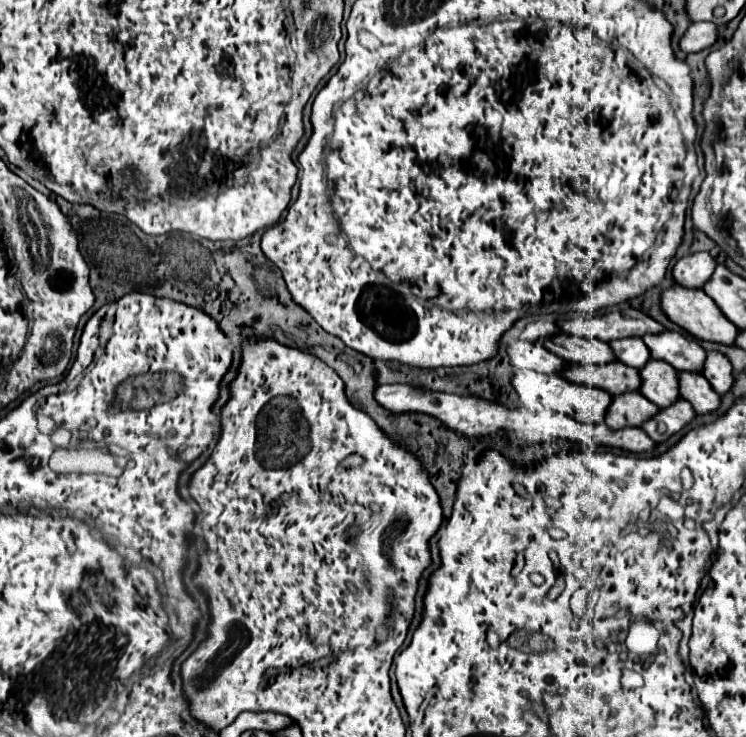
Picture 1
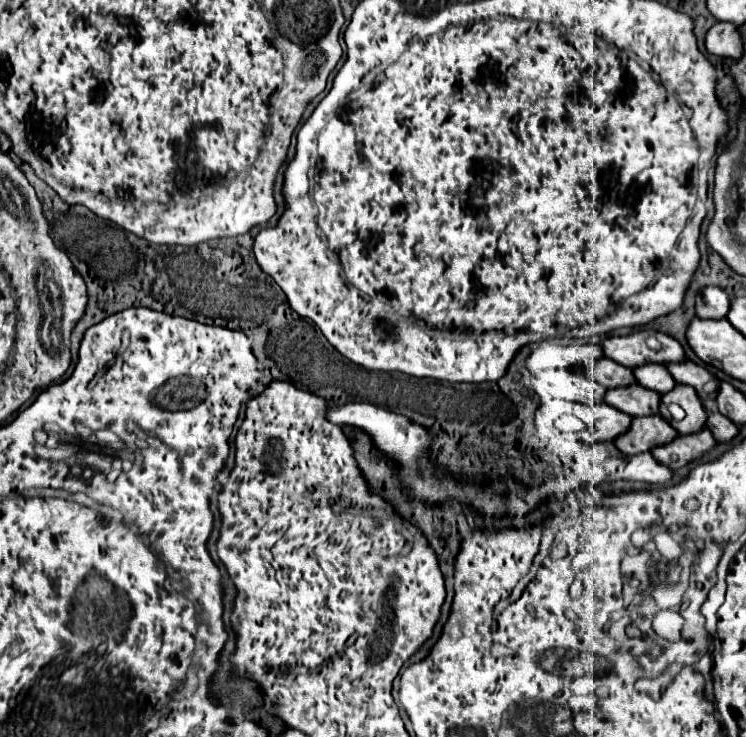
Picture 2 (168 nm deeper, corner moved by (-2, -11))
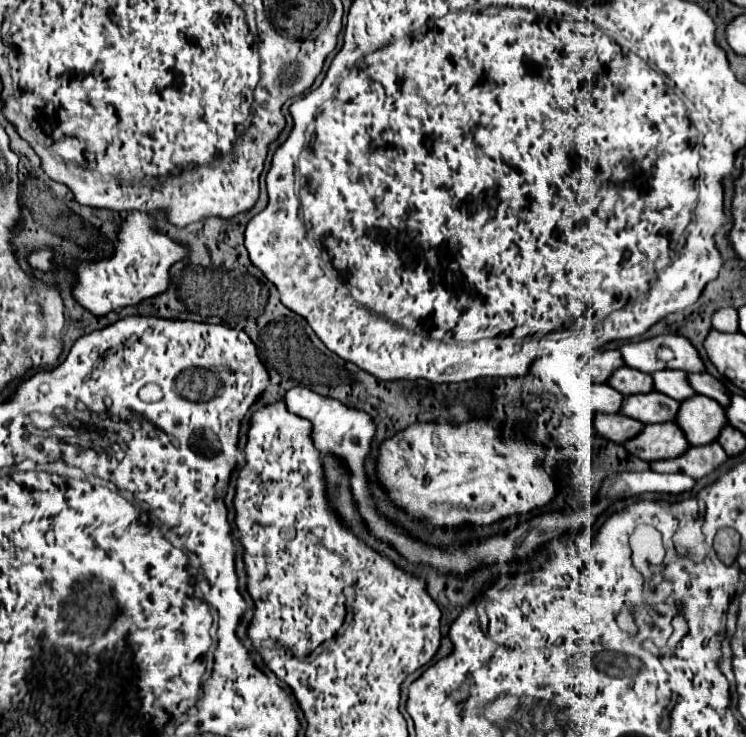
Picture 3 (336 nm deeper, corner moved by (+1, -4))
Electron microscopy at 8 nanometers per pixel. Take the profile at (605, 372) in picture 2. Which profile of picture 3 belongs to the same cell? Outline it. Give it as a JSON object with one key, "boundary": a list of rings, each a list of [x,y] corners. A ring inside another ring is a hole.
{"boundary":[[[629,367],[617,369],[617,373],[613,373],[613,377],[609,379],[609,385],[613,389],[617,389],[619,393],[625,393],[625,395],[651,393],[655,389],[651,375],[641,373],[637,369],[629,369]]]}

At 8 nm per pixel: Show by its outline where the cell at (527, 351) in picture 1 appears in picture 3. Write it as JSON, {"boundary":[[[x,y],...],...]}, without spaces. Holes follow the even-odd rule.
{"boundary":[[[593,385],[591,389],[591,405],[599,413],[619,413],[621,405],[625,403],[625,395],[615,391],[613,387],[605,385]]]}

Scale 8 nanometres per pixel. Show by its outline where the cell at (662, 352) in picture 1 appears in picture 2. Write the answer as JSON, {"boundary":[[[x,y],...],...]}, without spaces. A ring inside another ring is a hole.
{"boundary":[[[682,360],[682,362],[670,362],[670,364],[664,364],[668,368],[668,372],[674,376],[676,382],[680,384],[688,384],[692,386],[700,400],[706,402],[708,406],[714,408],[714,398],[716,398],[716,392],[708,392],[706,386],[712,384],[712,382],[718,382],[718,378],[708,372],[704,366],[692,362],[692,360]]]}

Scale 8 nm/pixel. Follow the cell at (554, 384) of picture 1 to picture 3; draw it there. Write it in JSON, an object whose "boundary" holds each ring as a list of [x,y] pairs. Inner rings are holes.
{"boundary":[[[597,413],[595,415],[597,433],[611,439],[613,443],[625,443],[625,441],[637,437],[637,433],[641,433],[643,427],[645,425],[641,421],[635,421],[631,417],[621,415],[621,413],[615,413],[615,415]]]}

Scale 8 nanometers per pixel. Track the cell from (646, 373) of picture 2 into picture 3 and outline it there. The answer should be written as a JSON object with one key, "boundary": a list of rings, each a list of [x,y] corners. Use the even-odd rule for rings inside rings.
{"boundary":[[[665,371],[665,373],[653,373],[655,389],[665,393],[667,397],[673,397],[675,401],[685,401],[695,395],[695,391],[689,385],[687,373],[681,371]]]}

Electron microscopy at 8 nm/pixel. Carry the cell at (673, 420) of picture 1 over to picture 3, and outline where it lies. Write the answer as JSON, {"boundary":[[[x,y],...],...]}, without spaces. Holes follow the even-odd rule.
{"boundary":[[[709,443],[703,447],[691,447],[685,455],[677,459],[653,461],[651,469],[657,473],[687,473],[697,481],[711,475],[725,461],[727,461],[727,453],[721,449],[721,445]]]}

